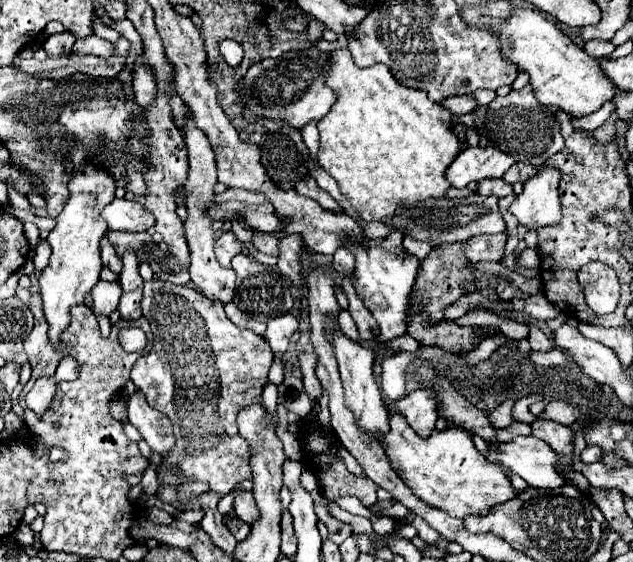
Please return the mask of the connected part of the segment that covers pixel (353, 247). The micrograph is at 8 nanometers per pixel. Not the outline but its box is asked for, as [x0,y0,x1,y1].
[345,232,421,342]

